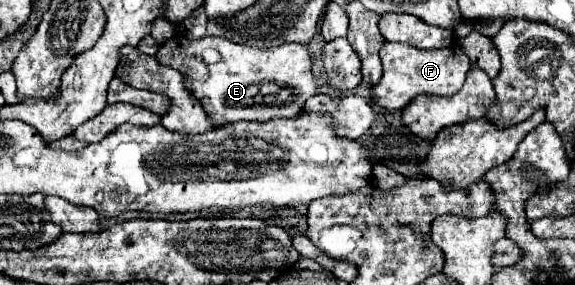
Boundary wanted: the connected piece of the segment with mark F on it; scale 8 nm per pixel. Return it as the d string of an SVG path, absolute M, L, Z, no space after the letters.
M384 42L380 48L380 60L384 74L378 84L372 86L372 100L386 110L402 110L418 94L452 96L462 88L464 78L472 68L470 58L458 44L442 50L420 50L406 44Z

